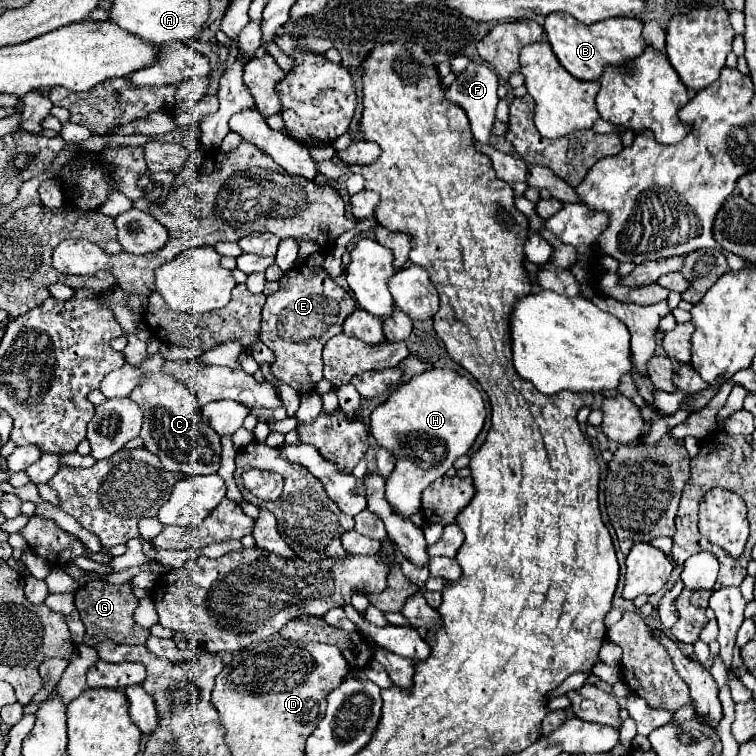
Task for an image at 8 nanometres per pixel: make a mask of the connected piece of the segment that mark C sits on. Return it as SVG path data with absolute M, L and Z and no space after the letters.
M148 354L138 366L144 372L142 382L130 392L130 398L140 406L144 414L144 424L140 430L140 438L144 440L144 448L156 454L164 466L164 470L174 470L182 474L216 474L220 468L220 436L200 418L200 406L196 396L180 384L170 374L164 374L164 358L160 354Z

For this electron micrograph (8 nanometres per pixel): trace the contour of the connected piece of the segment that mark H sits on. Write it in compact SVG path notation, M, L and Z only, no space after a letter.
M434 368L420 376L410 378L408 382L400 384L384 404L376 406L370 414L370 434L376 438L376 442L390 450L396 456L396 468L386 480L386 500L388 504L402 516L410 518L420 510L420 494L440 476L446 474L448 468L452 468L454 460L466 454L474 440L478 438L482 426L486 420L486 406L480 390L464 376L460 376L454 370L448 368Z

